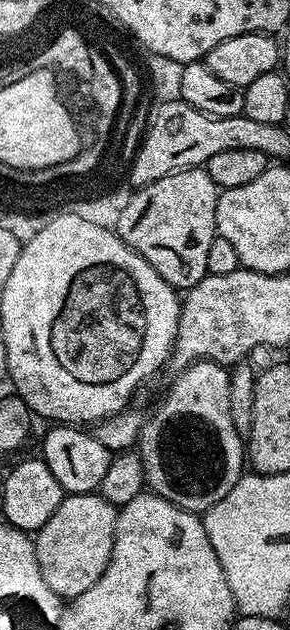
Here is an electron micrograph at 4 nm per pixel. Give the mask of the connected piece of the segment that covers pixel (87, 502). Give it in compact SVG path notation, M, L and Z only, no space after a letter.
M68 494L54 510L50 522L35 533L34 541L38 565L54 593L70 601L78 594L86 594L106 570L116 537L117 505L99 494Z

